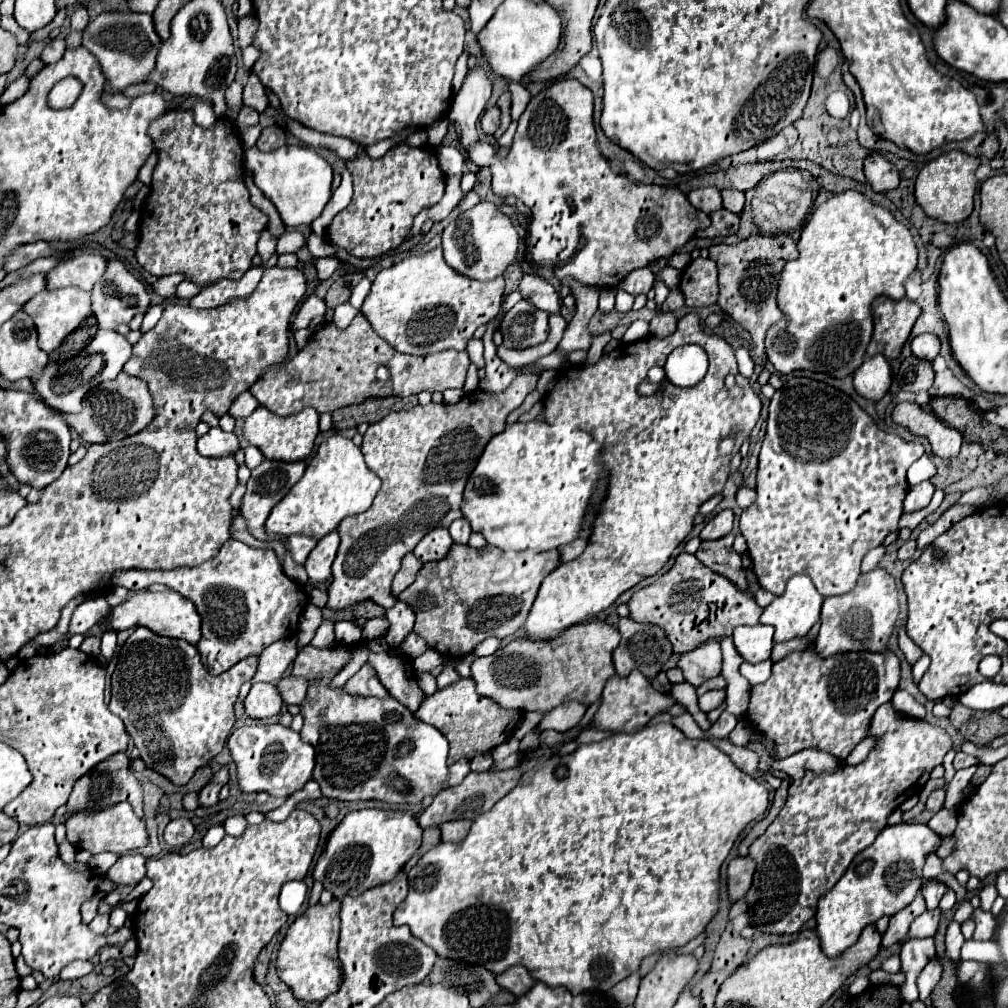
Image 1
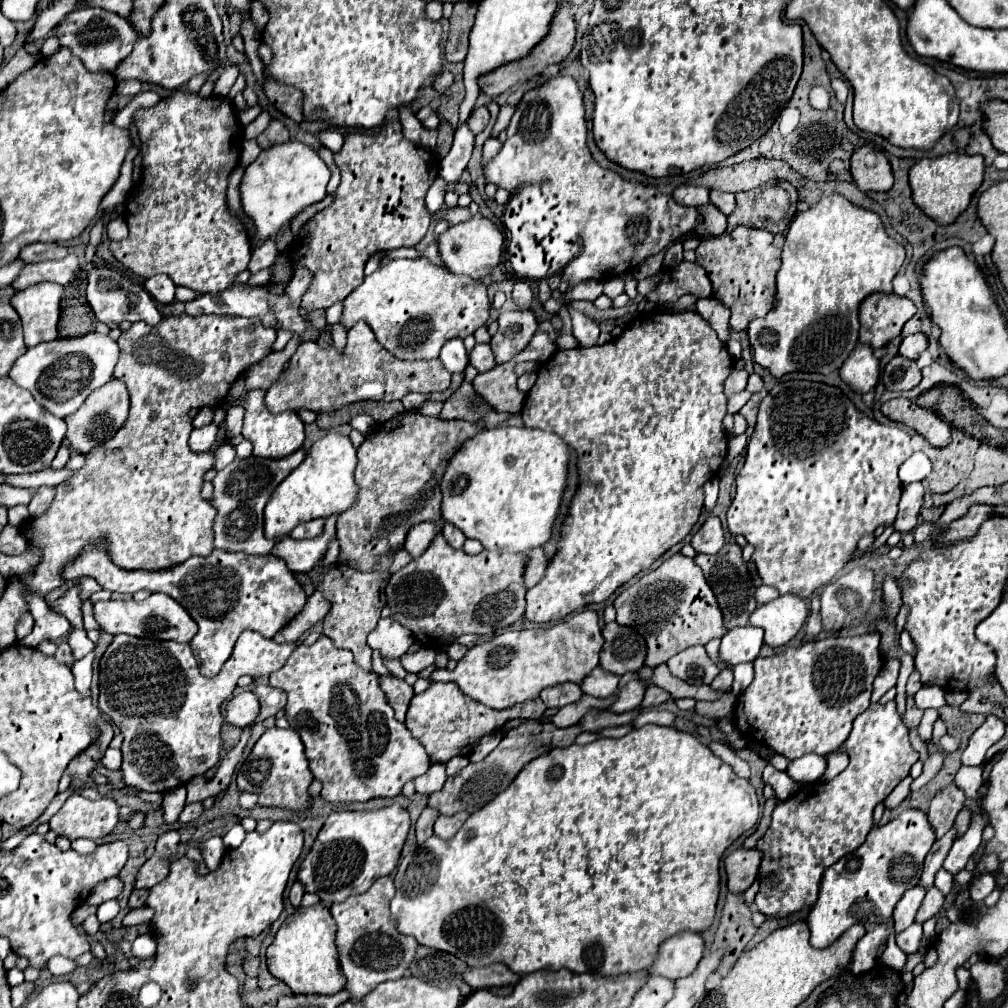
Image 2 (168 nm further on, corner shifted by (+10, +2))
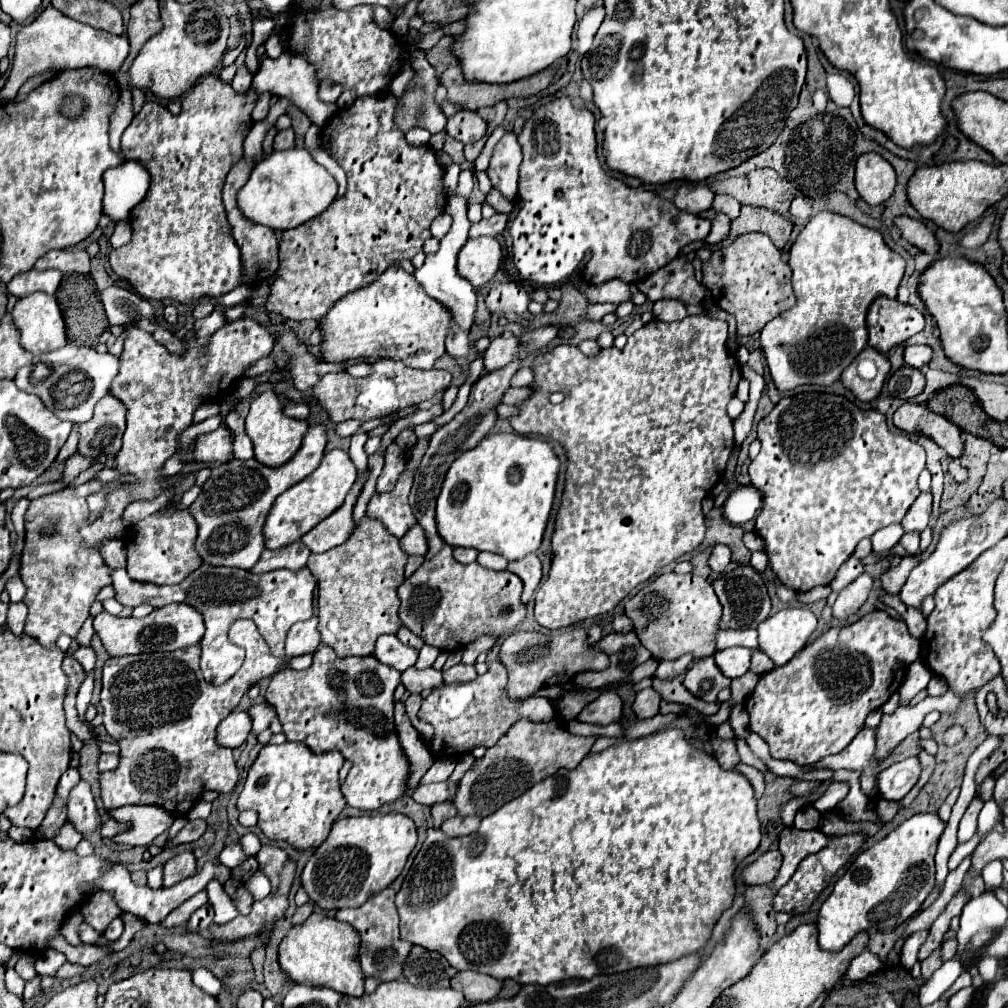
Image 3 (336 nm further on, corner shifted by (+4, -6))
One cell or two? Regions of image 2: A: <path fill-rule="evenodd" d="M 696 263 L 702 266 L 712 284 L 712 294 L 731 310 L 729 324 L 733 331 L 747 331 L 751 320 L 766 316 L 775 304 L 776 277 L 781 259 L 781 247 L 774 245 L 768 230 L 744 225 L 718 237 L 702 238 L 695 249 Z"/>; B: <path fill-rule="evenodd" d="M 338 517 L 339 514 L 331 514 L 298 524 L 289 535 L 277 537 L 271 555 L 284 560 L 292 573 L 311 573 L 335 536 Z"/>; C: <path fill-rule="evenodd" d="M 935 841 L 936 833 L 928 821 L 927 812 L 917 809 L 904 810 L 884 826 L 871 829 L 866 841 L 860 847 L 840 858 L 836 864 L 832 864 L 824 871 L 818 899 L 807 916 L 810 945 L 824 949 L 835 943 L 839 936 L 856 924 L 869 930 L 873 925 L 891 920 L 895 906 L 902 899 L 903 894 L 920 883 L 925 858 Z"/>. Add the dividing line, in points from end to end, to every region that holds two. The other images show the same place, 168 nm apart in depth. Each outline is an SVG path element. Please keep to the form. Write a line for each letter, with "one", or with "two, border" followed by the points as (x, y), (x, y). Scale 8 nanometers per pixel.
A: one
B: two, border (325, 518), (322, 532), (315, 537), (296, 539), (288, 535)
C: one

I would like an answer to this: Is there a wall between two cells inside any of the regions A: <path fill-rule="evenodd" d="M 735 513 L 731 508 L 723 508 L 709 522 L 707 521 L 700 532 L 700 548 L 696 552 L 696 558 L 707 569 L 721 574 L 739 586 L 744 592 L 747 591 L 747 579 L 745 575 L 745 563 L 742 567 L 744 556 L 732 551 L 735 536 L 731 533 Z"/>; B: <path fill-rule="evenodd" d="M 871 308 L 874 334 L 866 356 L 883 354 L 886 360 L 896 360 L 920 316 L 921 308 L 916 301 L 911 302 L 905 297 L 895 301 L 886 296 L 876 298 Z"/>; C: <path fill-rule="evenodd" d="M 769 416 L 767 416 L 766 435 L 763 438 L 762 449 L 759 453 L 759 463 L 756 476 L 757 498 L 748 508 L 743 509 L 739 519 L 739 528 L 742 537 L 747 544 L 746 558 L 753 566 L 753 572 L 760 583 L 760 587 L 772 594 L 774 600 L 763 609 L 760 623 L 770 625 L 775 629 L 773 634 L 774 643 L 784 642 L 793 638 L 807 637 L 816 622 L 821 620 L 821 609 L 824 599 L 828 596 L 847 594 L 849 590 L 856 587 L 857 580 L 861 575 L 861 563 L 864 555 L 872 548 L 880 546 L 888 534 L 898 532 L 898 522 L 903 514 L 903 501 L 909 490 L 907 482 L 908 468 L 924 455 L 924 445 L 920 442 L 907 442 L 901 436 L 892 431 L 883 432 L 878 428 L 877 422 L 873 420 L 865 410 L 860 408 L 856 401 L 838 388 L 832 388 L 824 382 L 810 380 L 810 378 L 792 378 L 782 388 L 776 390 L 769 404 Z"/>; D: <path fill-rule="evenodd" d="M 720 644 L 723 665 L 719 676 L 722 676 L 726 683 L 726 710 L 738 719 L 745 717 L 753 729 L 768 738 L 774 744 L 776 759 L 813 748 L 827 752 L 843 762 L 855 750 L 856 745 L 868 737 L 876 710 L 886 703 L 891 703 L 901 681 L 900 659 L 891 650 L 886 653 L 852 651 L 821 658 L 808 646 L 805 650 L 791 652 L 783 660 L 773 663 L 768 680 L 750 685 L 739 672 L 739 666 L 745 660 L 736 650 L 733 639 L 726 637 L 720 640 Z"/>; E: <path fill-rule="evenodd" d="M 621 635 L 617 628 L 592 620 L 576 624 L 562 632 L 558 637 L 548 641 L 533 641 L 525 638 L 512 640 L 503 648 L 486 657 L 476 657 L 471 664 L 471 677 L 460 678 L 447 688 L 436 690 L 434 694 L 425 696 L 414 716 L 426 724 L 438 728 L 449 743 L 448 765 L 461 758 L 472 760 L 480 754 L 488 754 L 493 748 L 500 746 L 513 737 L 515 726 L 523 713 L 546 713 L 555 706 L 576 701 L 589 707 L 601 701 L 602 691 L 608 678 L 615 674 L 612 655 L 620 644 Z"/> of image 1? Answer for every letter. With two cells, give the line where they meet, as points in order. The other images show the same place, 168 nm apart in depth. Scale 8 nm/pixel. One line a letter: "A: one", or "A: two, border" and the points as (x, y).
A: two, border (730, 533), (716, 538), (702, 539)
B: one
C: two, border (775, 596), (782, 592), (786, 582), (793, 575), (805, 574), (824, 598)
D: two, border (751, 685), (748, 690), (748, 704), (744, 713), (745, 716)
E: two, border (471, 676), (475, 690), (479, 694), (491, 697), (504, 707), (519, 709), (523, 712)

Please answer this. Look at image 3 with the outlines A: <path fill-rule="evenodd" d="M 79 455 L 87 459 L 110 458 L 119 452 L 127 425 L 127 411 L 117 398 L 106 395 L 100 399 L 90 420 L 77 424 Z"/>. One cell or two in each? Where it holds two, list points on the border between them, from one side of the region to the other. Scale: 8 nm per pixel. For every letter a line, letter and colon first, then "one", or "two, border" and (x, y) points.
A: one

